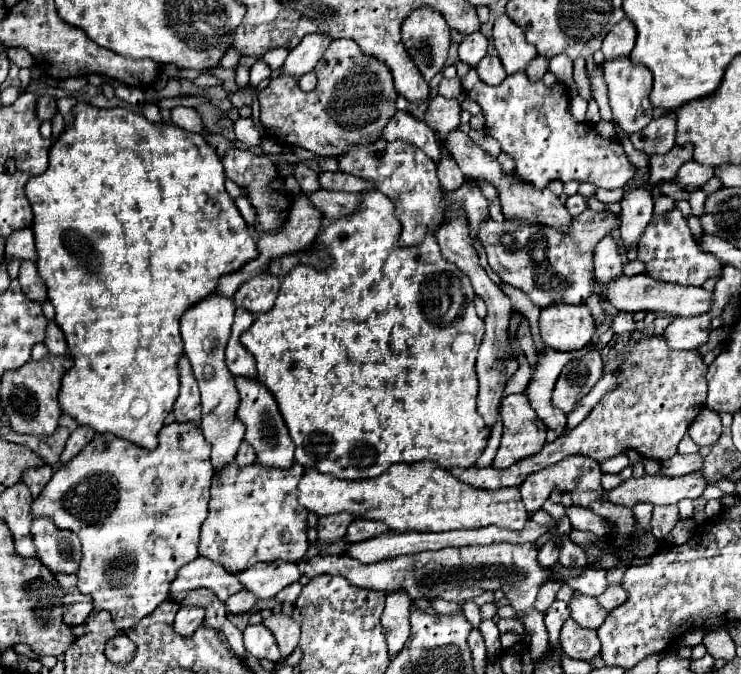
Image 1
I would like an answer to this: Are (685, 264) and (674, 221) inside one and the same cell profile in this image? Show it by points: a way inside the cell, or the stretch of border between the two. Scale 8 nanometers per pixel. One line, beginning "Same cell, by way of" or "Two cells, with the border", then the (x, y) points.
Same cell, by way of (689, 265), (689, 241)

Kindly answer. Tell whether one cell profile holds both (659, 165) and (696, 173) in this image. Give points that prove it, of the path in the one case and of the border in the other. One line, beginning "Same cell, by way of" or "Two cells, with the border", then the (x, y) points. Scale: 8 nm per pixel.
Two cells, with the border (673, 181), (673, 179), (676, 177), (676, 174), (678, 173), (678, 170), (680, 169), (680, 166), (683, 166), (686, 162), (689, 162), (693, 159)

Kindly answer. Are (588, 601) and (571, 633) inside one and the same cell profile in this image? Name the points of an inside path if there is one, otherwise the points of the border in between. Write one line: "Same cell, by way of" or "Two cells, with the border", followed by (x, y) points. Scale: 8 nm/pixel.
Two cells, with the border (570, 618), (572, 618), (572, 620), (575, 620), (582, 628), (597, 630)

